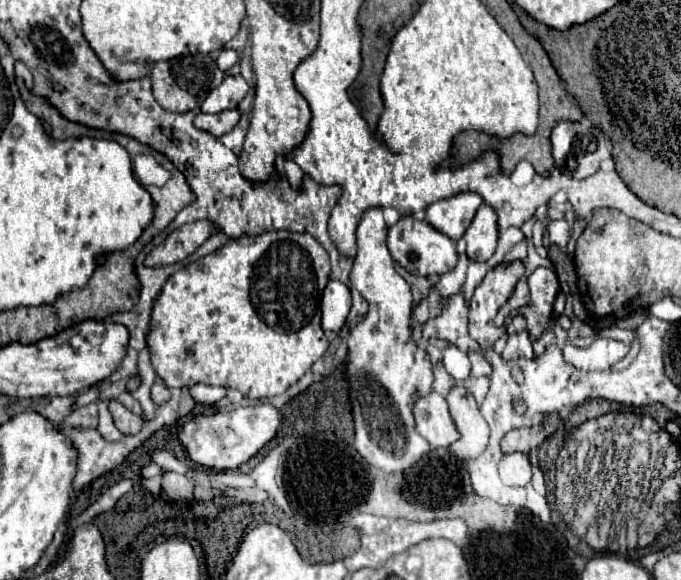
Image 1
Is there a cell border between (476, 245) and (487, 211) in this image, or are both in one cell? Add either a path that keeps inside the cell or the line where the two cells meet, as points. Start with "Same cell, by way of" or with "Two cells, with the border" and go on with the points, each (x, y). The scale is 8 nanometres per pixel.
Same cell, by way of (488, 240)

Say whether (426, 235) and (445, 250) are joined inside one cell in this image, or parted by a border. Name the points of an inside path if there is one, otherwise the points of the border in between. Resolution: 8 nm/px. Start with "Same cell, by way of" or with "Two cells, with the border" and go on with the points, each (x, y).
Same cell, by way of (444, 245)

